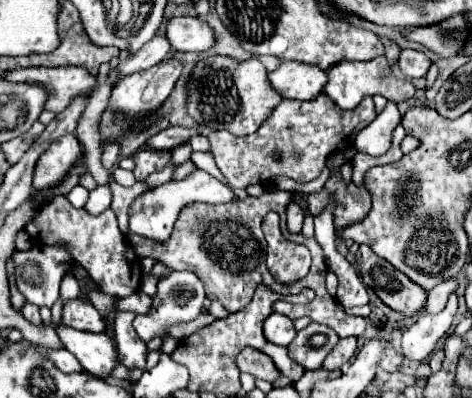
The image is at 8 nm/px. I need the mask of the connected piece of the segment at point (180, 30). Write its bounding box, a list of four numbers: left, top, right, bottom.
[166,17,216,51]

